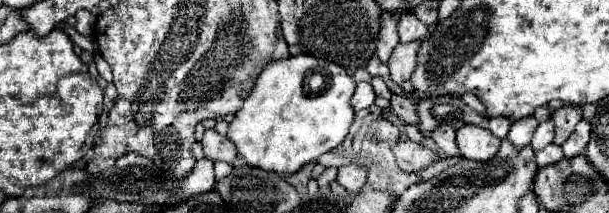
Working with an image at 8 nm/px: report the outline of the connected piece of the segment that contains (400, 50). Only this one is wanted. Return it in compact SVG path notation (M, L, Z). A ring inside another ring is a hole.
M398 43L388 59L390 77L396 85L402 85L410 79L410 73L414 73L414 53L418 51L420 43Z

